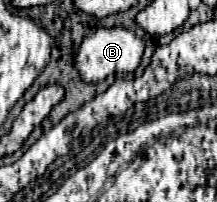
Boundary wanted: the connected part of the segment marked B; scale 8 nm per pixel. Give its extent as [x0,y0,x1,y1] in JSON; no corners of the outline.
[76,27,146,83]

